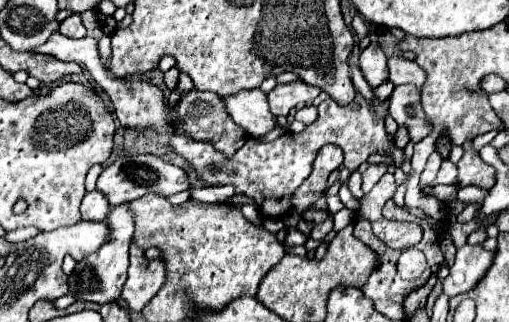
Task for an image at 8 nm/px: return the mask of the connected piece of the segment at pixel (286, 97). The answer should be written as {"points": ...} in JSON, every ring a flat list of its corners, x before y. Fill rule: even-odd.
{"points":[[301,79,285,85,275,85,275,89,269,91,267,95,269,109,273,115,289,115,291,109,311,103,319,93,321,93,319,87,307,85]]}

